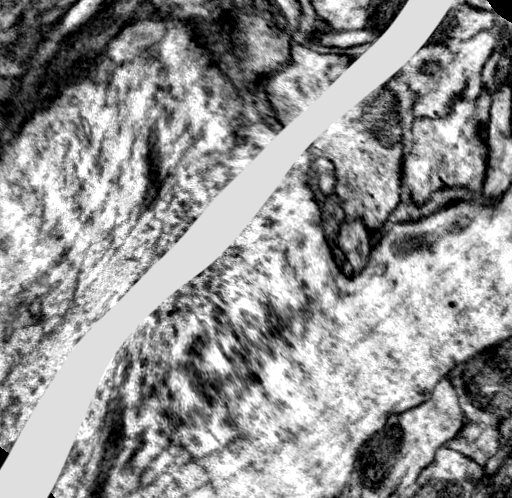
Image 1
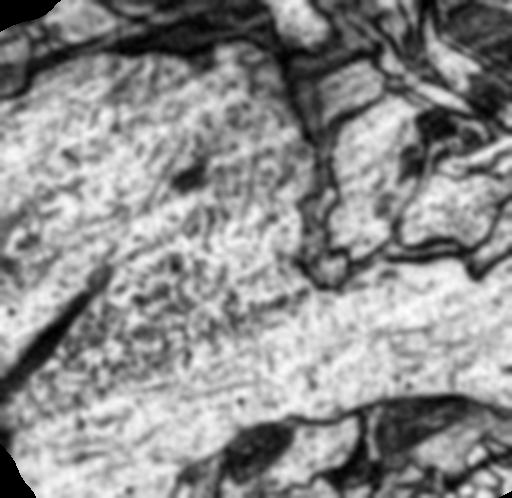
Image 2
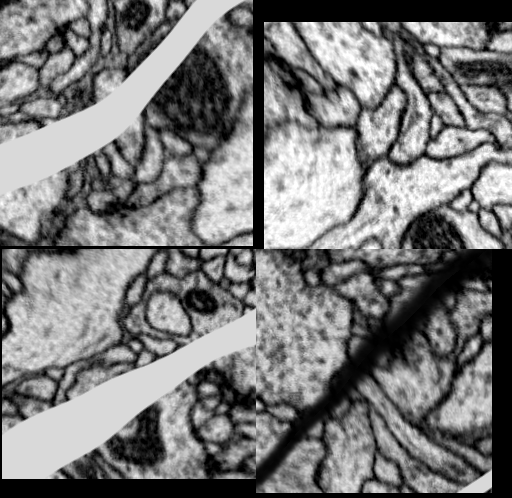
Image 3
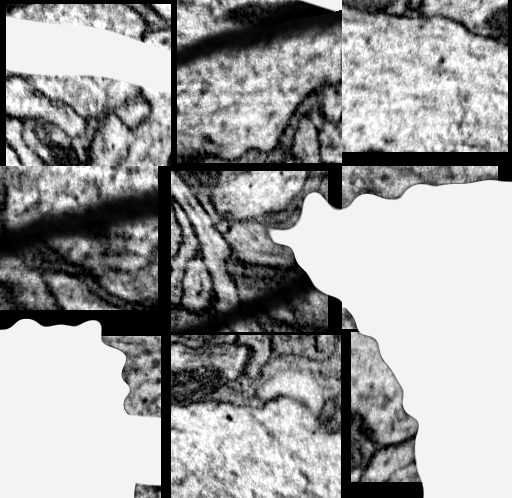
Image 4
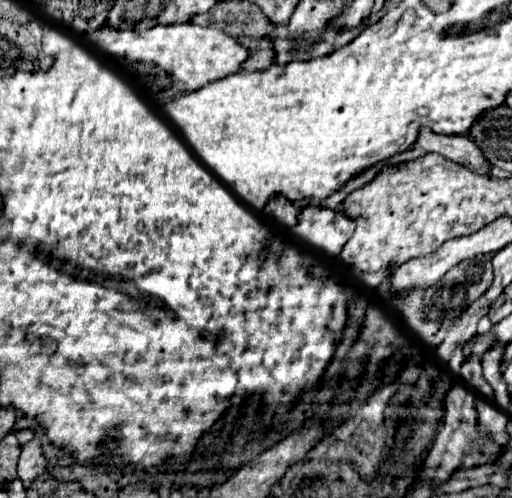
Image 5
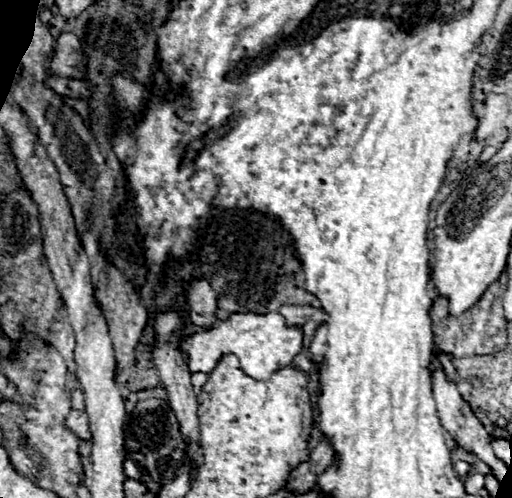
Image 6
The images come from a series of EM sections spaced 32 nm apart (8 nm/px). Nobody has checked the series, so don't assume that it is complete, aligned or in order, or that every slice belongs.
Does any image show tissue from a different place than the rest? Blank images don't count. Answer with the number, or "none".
3

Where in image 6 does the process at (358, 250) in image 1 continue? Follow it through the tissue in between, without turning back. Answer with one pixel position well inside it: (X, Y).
(295, 314)

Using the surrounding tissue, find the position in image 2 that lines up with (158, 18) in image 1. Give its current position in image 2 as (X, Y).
(267, 42)

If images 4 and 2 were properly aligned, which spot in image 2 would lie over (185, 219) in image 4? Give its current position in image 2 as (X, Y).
(427, 75)

